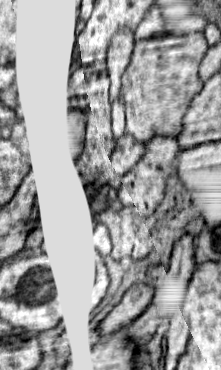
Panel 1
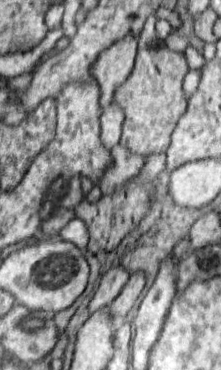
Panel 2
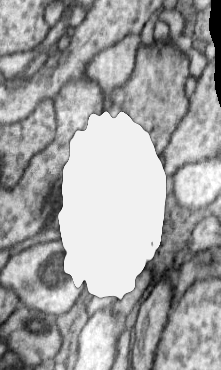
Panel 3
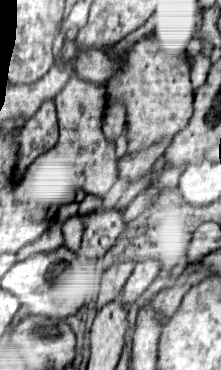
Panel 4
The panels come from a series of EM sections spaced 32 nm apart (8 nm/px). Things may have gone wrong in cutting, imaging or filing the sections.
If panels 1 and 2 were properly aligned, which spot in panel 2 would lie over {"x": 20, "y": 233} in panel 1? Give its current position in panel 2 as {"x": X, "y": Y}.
{"x": 29, "y": 217}

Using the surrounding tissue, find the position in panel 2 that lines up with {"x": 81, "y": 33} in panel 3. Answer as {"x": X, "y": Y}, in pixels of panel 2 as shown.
{"x": 82, "y": 34}

